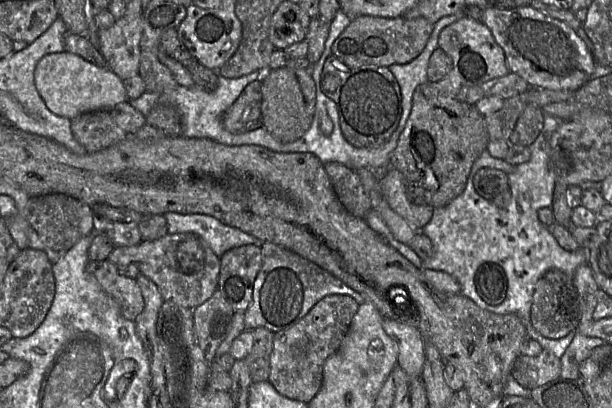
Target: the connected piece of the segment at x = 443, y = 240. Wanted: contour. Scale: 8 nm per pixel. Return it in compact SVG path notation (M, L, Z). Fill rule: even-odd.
M545 115L544 126L535 142L530 146L531 157L528 161L514 166L505 159L493 157L487 148L474 162L463 193L445 207L434 208L432 219L422 231L428 236L434 246L434 253L421 264L421 269L434 269L452 275L461 284L461 294L470 298L480 308L496 314L514 314L522 321L530 338L537 340L542 347L562 358L567 347L576 334L576 329L566 336L552 339L540 335L531 321L533 296L538 280L550 269L559 269L574 274L576 269L588 262L588 252L584 248L567 251L560 246L554 235L544 225L538 216L538 211L551 207L553 200L556 175L550 165L551 137L562 121L552 115ZM482 168L500 169L509 174L511 201L507 207L501 208L481 196L475 189L474 176Z

